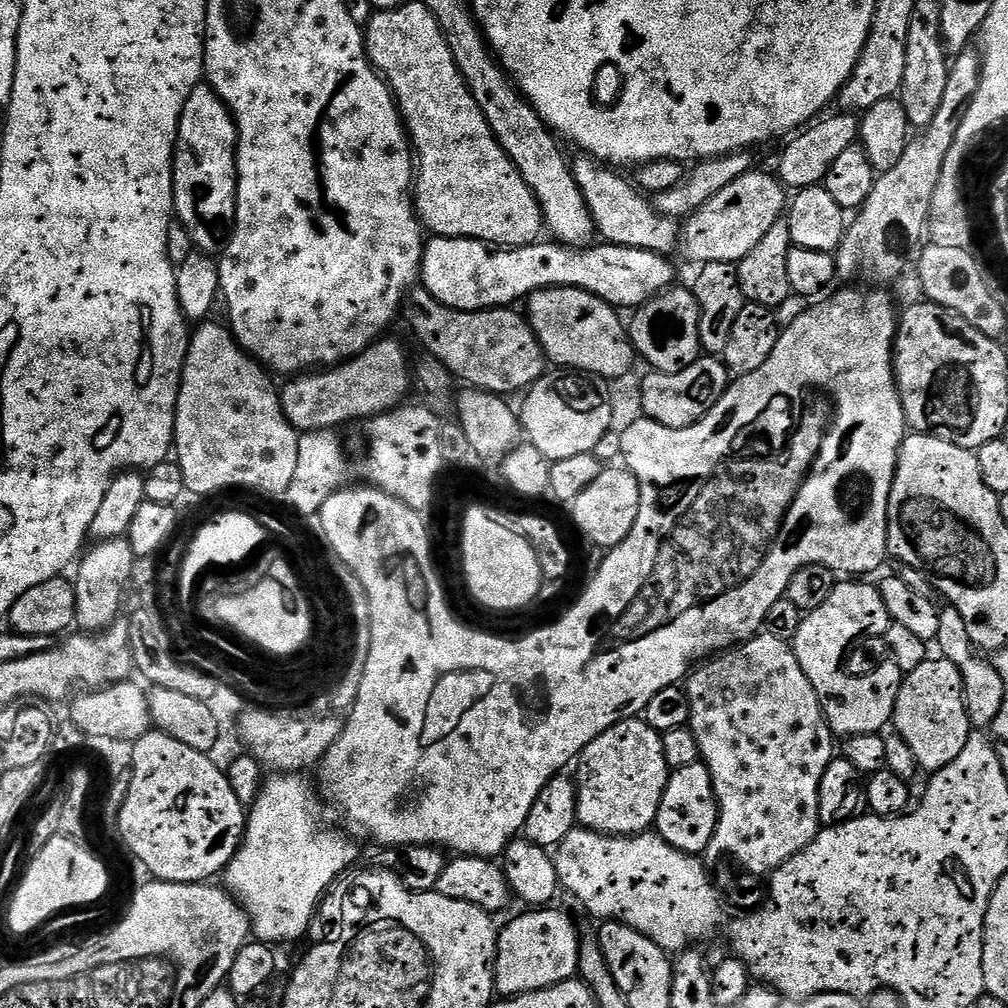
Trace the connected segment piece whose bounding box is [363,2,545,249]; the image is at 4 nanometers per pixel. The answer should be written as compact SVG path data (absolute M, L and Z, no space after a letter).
M406 2L400 8L386 10L385 12L376 10L373 11L372 16L368 19L367 25L363 29L363 34L364 49L368 52L368 61L387 80L388 87L391 88L392 94L396 98L396 106L400 109L404 127L408 130L408 139L412 145L416 163L414 168L414 203L420 223L424 225L425 229L433 237L461 236L467 240L480 240L489 246L499 246L501 249L524 248L528 244L537 243L541 239L540 232L543 233L545 231L544 215L540 212L540 203L534 198L530 186L526 186L522 174L518 174L512 159L502 150L502 146L490 130L490 126L478 106L478 102L474 102L474 94L470 94L470 90L454 62L454 54L450 54L450 46L438 26L434 14L430 14L430 10L422 2L416 2L416 4Z

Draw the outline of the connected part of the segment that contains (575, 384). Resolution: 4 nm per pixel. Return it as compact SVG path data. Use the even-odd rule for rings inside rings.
M552 371L541 376L523 397L524 409L519 409L518 419L527 443L534 445L550 462L594 452L598 440L613 427L609 385L601 377L586 372Z

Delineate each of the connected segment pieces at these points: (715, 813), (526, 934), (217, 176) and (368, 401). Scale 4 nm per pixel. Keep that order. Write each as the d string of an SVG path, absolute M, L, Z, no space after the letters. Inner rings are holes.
M701 762L694 766L682 766L669 775L666 790L662 794L662 802L658 806L654 828L658 835L670 846L674 846L683 852L689 852L691 856L700 856L707 853L710 838L716 832L716 819L718 817L720 817L720 807L716 805L712 779L708 773L708 767Z
M556 906L539 910L524 910L508 925L499 929L496 937L496 961L492 964L492 983L501 997L521 996L534 990L546 990L579 973L580 934L577 921L572 921Z
M201 82L186 98L178 122L176 149L172 155L172 206L174 216L190 234L193 245L205 254L223 253L236 225L236 119L224 100Z
M381 338L376 341L376 343L371 344L366 350L362 350L362 354L352 357L350 360L344 361L343 364L334 364L331 366L321 367L319 370L308 370L303 374L296 374L291 377L292 380L289 382L285 388L281 387L279 389L280 393L280 405L284 411L284 417L290 422L290 426L295 428L297 433L303 434L305 432L326 432L329 430L339 429L339 424L348 424L351 420L364 420L363 422L371 421L374 416L381 416L384 412L391 412L393 408L399 408L405 403L404 400L408 396L408 388L413 387L414 384L414 372L410 367L410 360L408 364L408 352L399 344L396 340L388 340L389 338Z

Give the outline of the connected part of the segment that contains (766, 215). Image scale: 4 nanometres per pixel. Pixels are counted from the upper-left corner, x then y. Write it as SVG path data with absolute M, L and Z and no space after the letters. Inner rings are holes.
M759 170L747 172L742 178L738 178L738 182L730 182L730 186L726 186L726 190L714 194L714 198L710 198L693 216L687 217L683 221L682 253L684 252L685 258L693 260L696 266L714 262L736 264L742 258L746 258L746 254L750 254L750 250L754 250L754 246L758 246L758 242L762 242L766 230L770 230L770 226L781 223L786 212L786 196L784 200L784 195L786 195L786 189L775 175L767 176L766 173L759 172Z

